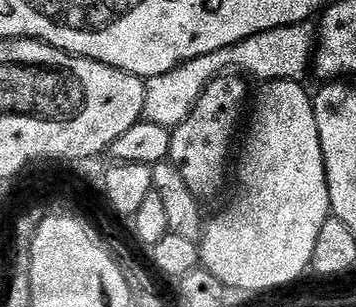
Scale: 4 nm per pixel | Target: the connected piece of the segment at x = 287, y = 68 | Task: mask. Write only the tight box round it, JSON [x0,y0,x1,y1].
[143,21,317,129]

